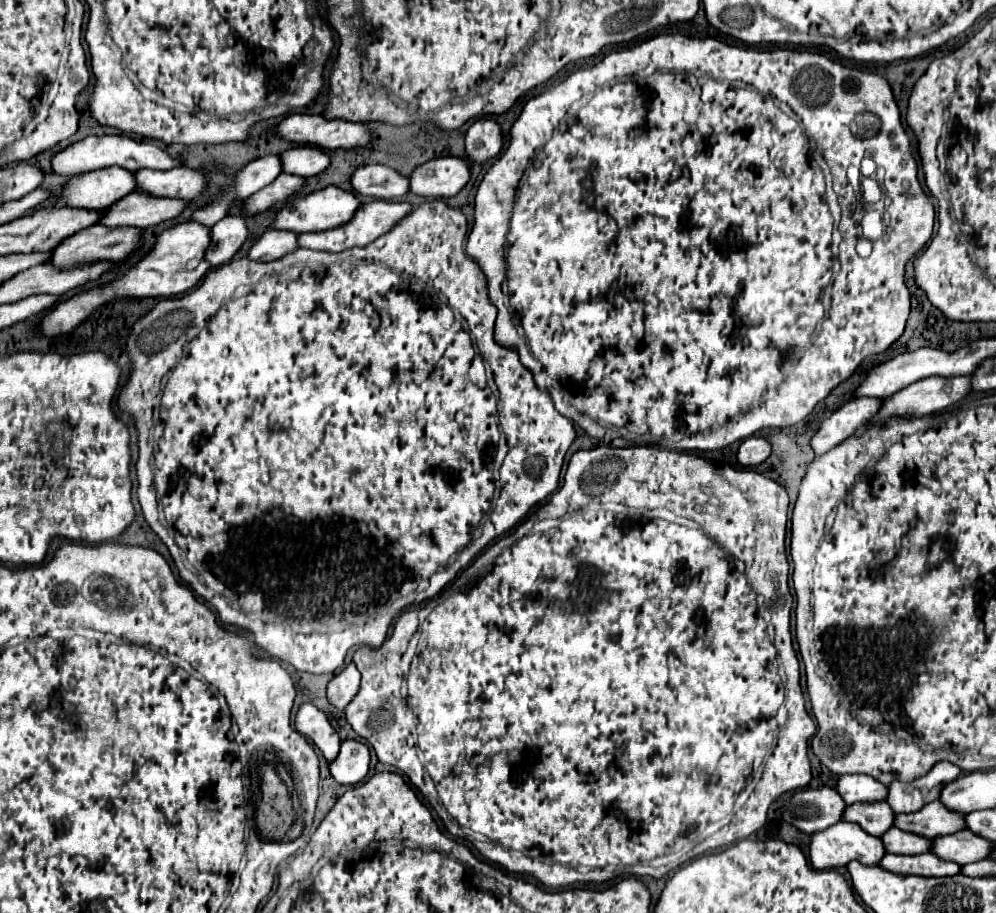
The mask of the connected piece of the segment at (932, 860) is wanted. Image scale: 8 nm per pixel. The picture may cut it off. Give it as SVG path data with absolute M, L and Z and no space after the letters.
M934 852L916 854L916 856L898 856L888 854L882 858L880 866L894 874L916 874L916 876L954 876L960 872L960 864L940 860Z

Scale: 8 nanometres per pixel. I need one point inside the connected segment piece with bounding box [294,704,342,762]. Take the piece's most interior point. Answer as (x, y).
(311, 722)

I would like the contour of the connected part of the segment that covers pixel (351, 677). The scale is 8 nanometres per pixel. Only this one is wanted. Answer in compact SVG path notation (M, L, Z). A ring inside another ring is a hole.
M350 662L340 674L336 674L330 680L330 684L328 684L328 702L342 710L350 704L350 700L358 694L358 690L360 690L360 672Z

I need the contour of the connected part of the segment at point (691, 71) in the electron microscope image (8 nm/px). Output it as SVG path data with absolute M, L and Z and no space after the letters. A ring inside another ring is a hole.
M675 32L675 33L672 33L672 34L659 34L659 35L657 35L657 36L654 36L654 38L650 38L650 40L646 40L646 42L642 42L642 44L640 44L640 46L632 46L632 47L630 47L630 48L628 48L628 47L626 47L626 48L622 48L622 50L615 50L615 51L612 51L612 52L610 52L610 53L608 53L608 54L607 54L607 55L606 55L606 56L605 56L605 57L604 57L604 59L603 59L603 60L602 60L602 62L600 62L600 63L598 63L598 64L596 64L596 66L592 66L592 67L589 67L589 68L584 68L584 69L579 69L579 70L577 70L577 71L575 71L575 72L573 72L573 73L571 73L571 74L570 74L570 75L569 75L569 76L568 76L568 77L567 77L567 78L566 78L566 79L565 79L565 80L564 80L564 81L562 81L562 82L560 82L560 83L559 83L559 84L557 84L557 85L556 85L556 86L554 86L554 88L550 88L550 90L546 90L546 92L542 92L542 94L540 94L540 96L534 96L534 98L530 98L530 100L528 100L528 102L526 102L526 106L524 106L524 110L522 110L522 114L520 114L520 116L518 116L518 120L516 120L516 122L514 122L514 126L512 126L512 130L510 130L510 138L512 138L512 140L510 140L510 144L508 144L508 148L506 148L506 150L504 150L504 154L502 154L502 156L500 156L500 158L498 158L498 160L496 160L496 162L494 162L494 166L492 166L492 168L490 168L490 170L488 170L488 174L486 174L486 176L484 176L484 180L482 180L482 184L480 184L480 186L478 186L478 194L476 194L476 206L474 206L474 226L472 226L472 230L470 230L470 236L468 236L468 240L466 240L466 252L468 252L468 256L472 256L472 258L474 258L474 260L476 260L476 262L478 262L478 264L480 264L480 268L482 268L482 272L484 272L484 274L486 274L486 278L488 278L488 296L490 296L490 300L492 300L492 304L494 304L494 306L496 306L496 308L498 308L498 320L496 320L496 336L498 336L498 338L496 338L496 340L498 340L498 342L502 342L502 344L504 344L504 346L516 346L516 350L518 350L518 352L520 352L520 360L522 360L522 364L524 364L524 366L526 366L526 368L528 368L528 370L530 370L530 372L532 372L532 374L534 374L534 380L536 380L536 384L538 384L538 386L540 386L540 388L548 388L548 390L550 390L550 394L552 394L552 402L554 402L554 406L556 406L556 410L558 410L558 412L560 412L560 414L562 414L562 416L566 416L566 418L570 418L570 420L572 420L572 422L574 422L574 424L578 424L578 426L580 426L580 428L584 428L584 430L586 430L586 432L588 432L588 436L592 436L592 438L606 438L606 432L608 432L608 430L618 430L618 434L620 434L620 436L622 436L622 438L628 438L628 440L634 440L634 436L636 436L636 438L638 438L638 440L642 440L642 438L646 438L646 442L650 442L650 440L654 440L654 442L656 442L656 444L658 444L658 446L662 446L662 448L674 448L674 450L702 450L702 452L704 452L704 450L720 450L720 448L724 448L724 446L728 446L728 444L732 444L732 442L736 442L736 440L744 440L744 438L748 438L748 436L752 436L752 434L756 434L756 432L758 432L758 430L762 430L762 428L784 428L784 426L792 426L792 424L796 424L796 422L800 422L800 420L804 420L804 418L806 418L806 416L808 416L808 414L810 414L810 412L812 412L812 410L814 410L814 406L816 406L816 404L818 404L818 402L820 402L820 400L824 400L824 398L826 398L826 396L828 396L828 394L830 394L830 392L832 392L832 390L834 390L834 388L836 388L836 386L838 386L838 384L840 384L840 382L844 382L844 380L848 380L848 378L850 378L850 376L852 376L852 374L854 374L854 370L856 370L856 368L858 368L858 366L860 366L860 362L862 362L862 360L864 360L864 358L868 358L868 356L872 356L872 354L880 354L880 352L884 352L884 350L888 350L888 348L890 348L890 344L892 344L892 342L896 342L896 340L898 340L898 338L900 338L900 336L902 336L902 332L904 332L904 326L906 326L906 320L908 320L908 314L910 314L910 292L908 292L908 288L906 288L906 284L904 284L904 266L906 266L906 262L908 262L908 260L910 260L910 258L912 258L912 256L914 256L914 254L916 254L916 252L920 252L920 250L922 250L922 248L924 248L924 246L926 246L926 242L928 242L928 240L930 240L930 236L932 236L932 228L934 228L934 206L932 206L932 202L930 202L930 198L928 198L928 196L926 196L926 194L924 194L924 190L922 190L922 186L920 186L920 182L918 182L918 168L916 168L916 162L914 162L914 158L912 158L912 154L910 154L910 138L908 138L908 134L906 134L906 130L904 130L904 128L902 128L902 122L900 122L900 110L898 110L898 106L896 106L896 102L894 102L894 96L892 96L892 90L890 90L890 86L888 86L888 82L886 82L886 80L884 80L884 78L882 78L882 76L878 76L878 74L872 74L872 72L862 72L862 70L856 70L856 68L848 68L848 66L842 66L842 64L838 64L838 62L832 62L832 60L830 60L830 58L826 58L826 56L822 56L822 54L816 54L816 52L796 52L796 50L786 50L786 48L782 48L782 50L780 50L780 52L778 52L778 50L754 50L754 48L736 48L736 46L728 46L728 44L724 44L724 42L720 42L720 40L716 40L716 38L706 38L706 40L700 40L700 38L688 38L688 36L682 36L682 34L680 34L680 33L678 33L678 32ZM860 112L876 112L876 114L878 114L878 116L880 116L880 120L882 120L882 128L880 128L880 134L878 134L878 136L874 136L874 138L868 138L868 140L864 140L864 138L856 138L856 136L854 136L854 134L852 134L852 132L850 132L850 128L848 128L848 124L850 124L850 120L854 120L854 116L856 116L856 114L860 114ZM816 145L817 145L817 146L818 146L818 150L819 150L819 152L820 152L820 154L822 154L822 156L824 156L824 160L826 160L826 164L828 164L828 166L830 166L830 170L832 170L832 175L833 175L833 183L832 183L832 184L833 184L833 189L834 189L834 176L836 176L836 182L844 182L844 184L842 184L842 186L840 186L840 190L852 190L852 188L850 188L850 184L848 184L848 182L846 182L846 178L844 178L844 174L846 174L846 170L848 170L848 168L850 168L850 166L860 166L860 162L862 162L862 158L866 158L866 156L868 156L868 158L876 158L876 166L880 166L880 168L884 168L884 172L886 172L886 194L888 194L888 196L890 196L890 198L892 198L892 211L889 211L889 213L890 213L890 222L889 222L889 225L888 225L888 226L887 226L887 228L886 228L886 229L885 229L885 231L884 231L884 234L883 234L883 235L884 235L884 236L882 236L882 238L880 238L880 240L876 240L876 242L874 242L874 246L876 246L876 248L874 248L874 250L872 250L872 254L870 254L870 256L868 256L868 258L860 258L860 256L858 256L858 254L856 254L856 250L854 250L854 248L856 248L856 230L854 230L854 224L850 224L850 222L846 222L846 220L842 220L842 217L841 217L841 214L840 214L840 210L838 210L838 208L837 208L837 207L838 207L838 206L837 206L837 204L836 204L836 198L826 198L826 194L824 194L824 176L822 176L822 170L820 170L820 168L818 168L818 164L816 164L816 162L814 162L814 158L812 158L812 154L813 154L813 152L814 152L814 146L816 146ZM838 224L840 224L840 232L842 232L842 238L844 238L844 240L842 240L842 244L840 244L840 264L842 264L842 268L840 268L840 272L838 272L838 276L836 276L836 278L835 278L835 279L834 279L834 280L833 280L833 282L832 282L832 284L831 284L831 288L832 288L832 289L829 289L829 290L828 290L828 289L827 289L827 285L826 285L826 284L828 284L828 282L830 282L830 278L832 278L832 262L834 262L834 256L832 256L832 250L830 250L830 240L832 240L832 229L838 229ZM736 240L742 240L742 242L744 242L744 246L742 246L742 248L738 248L738 246L736 246ZM506 260L508 260L508 290L510 290L510 304L512 304L512 308L514 308L514 312L518 312L518 318L520 318L520 324L522 324L522 326L524 326L524 332L526 332L526 338L528 338L528 342L526 342L526 340L525 340L525 339L524 339L524 338L520 338L520 334L518 334L518 332L517 332L517 330L516 330L516 327L515 327L515 326L516 326L516 324L515 324L515 323L514 323L514 320L513 320L513 317L512 317L512 314L511 314L511 311L509 311L509 308L508 308L508 307L507 307L507 306L506 306L506 304L505 304L505 302L504 302L504 298L505 298L505 295L504 295L504 292L503 292L503 291L502 291L502 286L504 286L504 282L506 282Z

